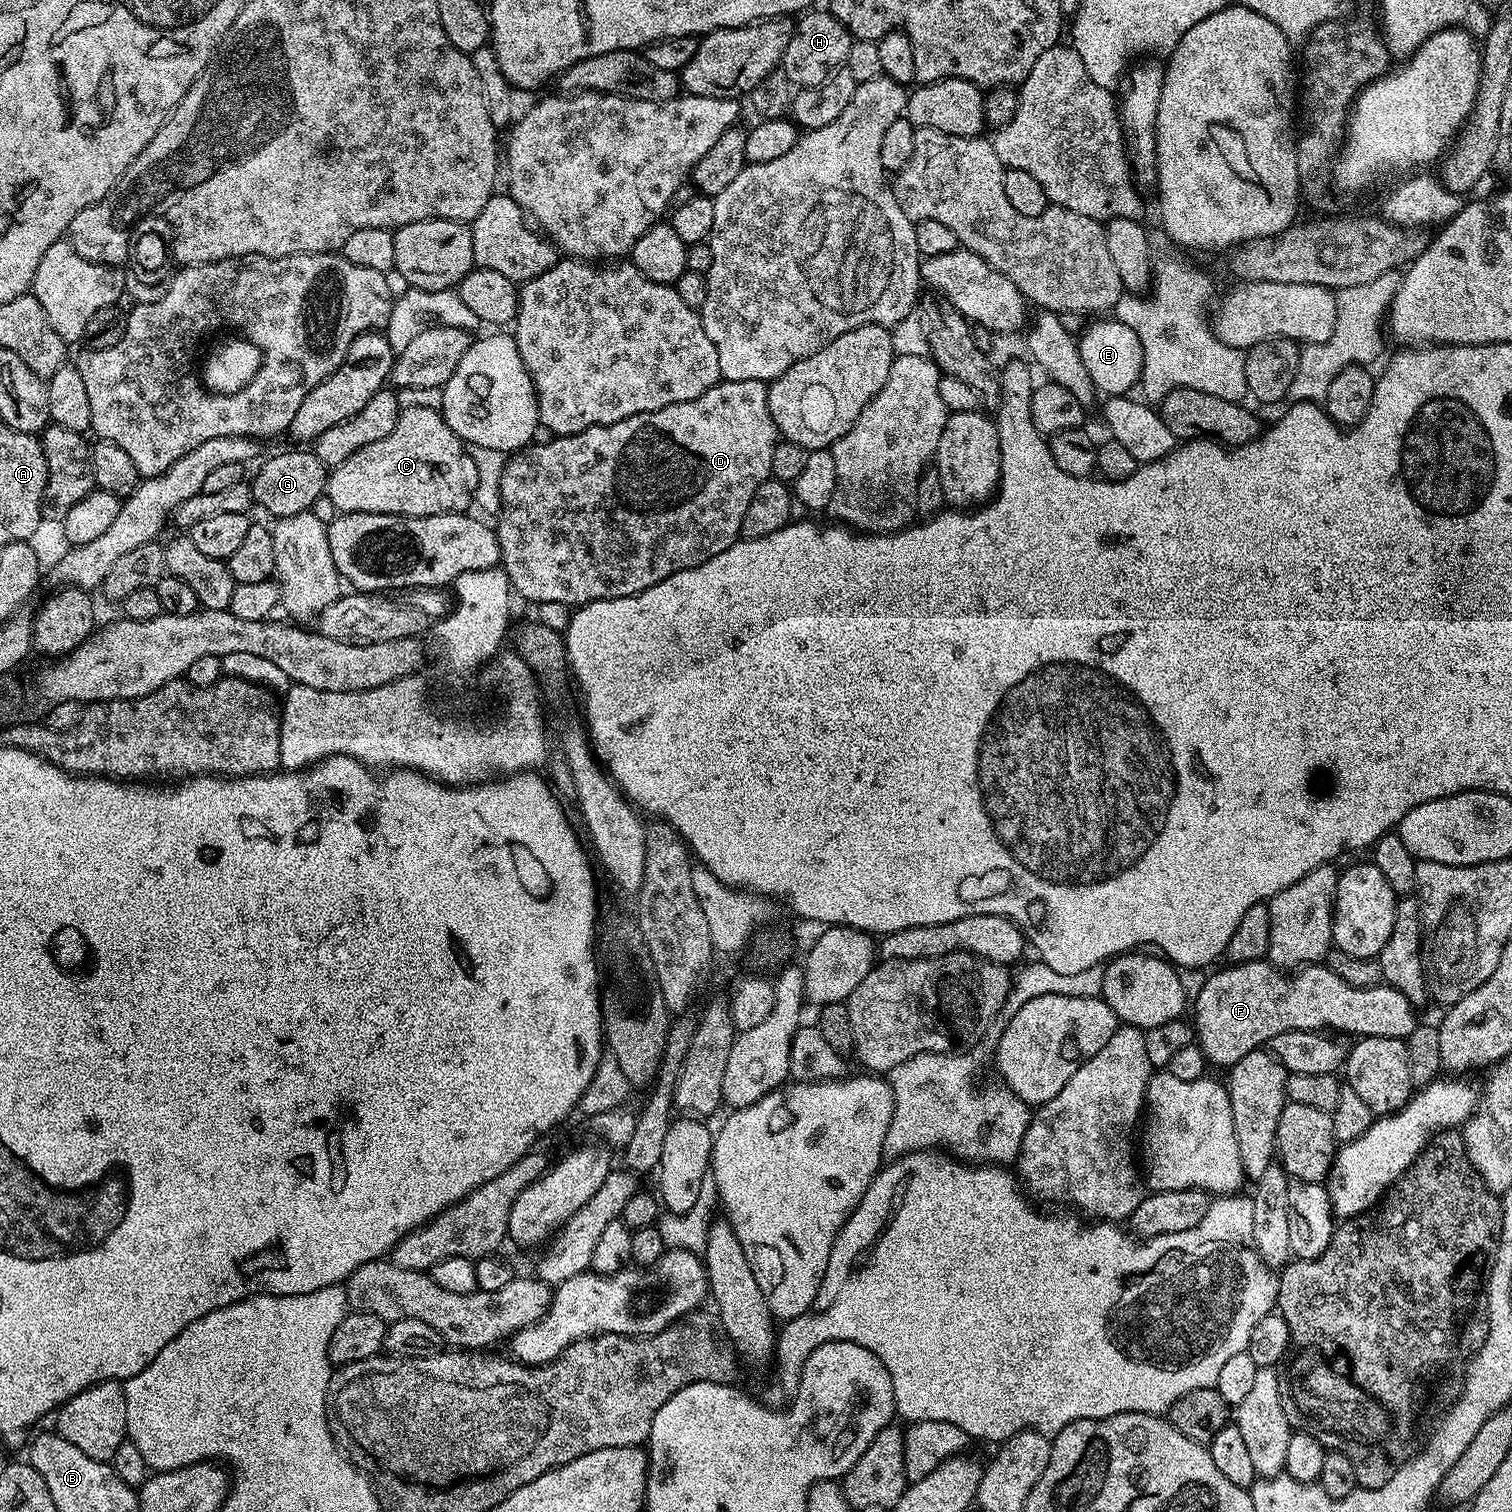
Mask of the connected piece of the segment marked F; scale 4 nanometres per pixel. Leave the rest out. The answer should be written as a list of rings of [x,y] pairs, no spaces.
[[[1267,959],[1255,960],[1254,962],[1246,962],[1245,964],[1229,963],[1228,968],[1224,968],[1221,972],[1216,972],[1204,985],[1200,988],[1200,993],[1196,996],[1196,1020],[1194,1019],[1194,1040],[1200,1045],[1204,1052],[1205,1058],[1209,1065],[1216,1066],[1221,1064],[1224,1070],[1231,1068],[1234,1062],[1238,1062],[1238,1058],[1246,1058],[1246,1054],[1263,1049],[1265,1045],[1272,1041],[1274,1034],[1286,1034],[1286,1030],[1331,1030],[1336,1034],[1349,1034],[1353,1032],[1353,1037],[1363,1038],[1366,1036],[1381,1036],[1382,1038],[1398,1038],[1407,1041],[1408,1035],[1416,1029],[1418,1017],[1416,1017],[1417,1009],[1408,1001],[1406,994],[1402,994],[1398,990],[1394,990],[1389,984],[1381,982],[1377,988],[1359,988],[1358,986],[1350,986],[1348,982],[1342,982],[1342,978],[1338,978],[1338,974],[1334,974],[1323,963],[1317,962],[1309,964],[1299,970],[1289,974],[1287,971],[1281,970],[1275,964]]]

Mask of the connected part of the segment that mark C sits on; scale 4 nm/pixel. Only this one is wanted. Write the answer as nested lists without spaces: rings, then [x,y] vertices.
[[[414,406],[400,410],[398,426],[394,426],[386,438],[370,442],[370,446],[362,446],[358,454],[350,454],[346,462],[331,469],[326,494],[340,514],[369,512],[391,516],[437,516],[447,512],[467,513],[473,507],[477,486],[478,471],[464,441],[456,437],[454,430],[450,430],[439,411]]]

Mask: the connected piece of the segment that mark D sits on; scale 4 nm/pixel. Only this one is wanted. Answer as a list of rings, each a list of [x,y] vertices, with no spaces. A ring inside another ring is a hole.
[[[724,380],[716,384],[706,394],[690,402],[678,402],[662,410],[646,414],[634,414],[622,422],[590,426],[578,434],[548,438],[545,444],[533,442],[507,457],[502,470],[502,490],[500,491],[500,525],[494,531],[500,547],[500,564],[508,575],[511,591],[524,600],[533,600],[536,606],[546,602],[558,602],[569,606],[583,606],[595,600],[617,600],[636,596],[650,586],[658,586],[670,574],[697,568],[710,558],[722,554],[730,545],[741,539],[740,527],[746,515],[746,506],[762,482],[772,474],[774,446],[778,442],[776,424],[772,421],[768,405],[768,384],[762,380]]]

